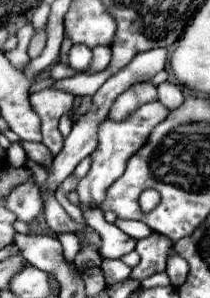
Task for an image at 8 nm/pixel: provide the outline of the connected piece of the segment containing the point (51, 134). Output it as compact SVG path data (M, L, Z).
M52 88L42 89L30 95L32 109L42 119L44 145L52 151L52 155L56 155L62 149L64 135L58 131L58 121L72 108L74 97L71 93Z

